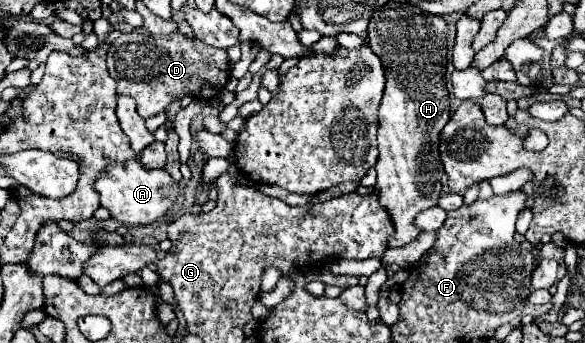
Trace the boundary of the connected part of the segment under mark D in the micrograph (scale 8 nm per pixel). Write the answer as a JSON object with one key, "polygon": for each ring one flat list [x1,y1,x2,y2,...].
{"polygon":[[179,31,171,35,145,37,145,41,143,41,143,35,121,33,121,37,117,37,107,51,107,69,109,69,109,75,117,81,117,93,133,97,137,101,137,113,145,119,165,111,171,105,171,99,183,99,185,95,191,95,193,99,209,101,225,89,231,77,231,63,225,49,205,45,197,37,185,37]]}

